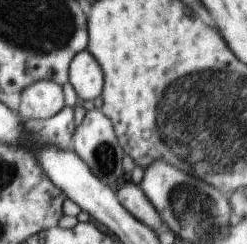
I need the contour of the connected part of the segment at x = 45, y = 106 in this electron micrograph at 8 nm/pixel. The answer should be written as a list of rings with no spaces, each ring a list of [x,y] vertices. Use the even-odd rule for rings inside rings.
[[[44,79],[24,91],[19,111],[26,120],[46,120],[59,115],[65,107],[63,86]]]

